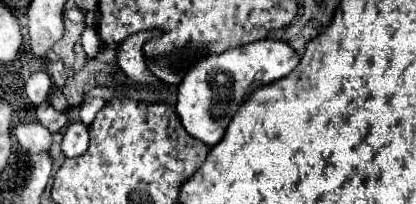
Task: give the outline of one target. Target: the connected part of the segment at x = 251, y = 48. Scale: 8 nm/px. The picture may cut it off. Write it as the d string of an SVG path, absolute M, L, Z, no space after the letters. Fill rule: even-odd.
M263 39L229 49L219 55L207 55L183 77L177 87L177 115L185 131L201 143L213 147L225 135L225 129L239 105L257 87L289 75L299 65L299 55L283 41Z

